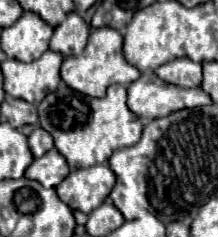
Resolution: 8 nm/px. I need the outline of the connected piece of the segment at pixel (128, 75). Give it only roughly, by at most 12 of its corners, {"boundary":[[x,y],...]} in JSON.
{"boundary":[[90,31],[60,75],[84,95],[104,97],[140,71],[124,59],[120,31]]}

